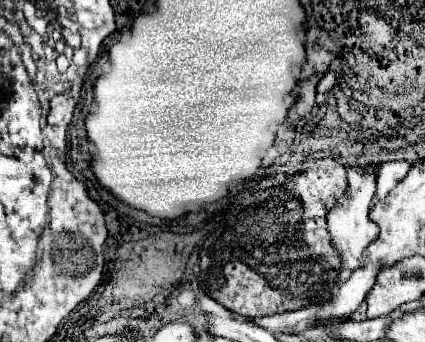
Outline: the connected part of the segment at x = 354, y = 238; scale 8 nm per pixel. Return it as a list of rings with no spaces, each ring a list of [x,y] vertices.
[[[370,165],[364,169],[362,177],[364,177],[364,183],[358,191],[354,191],[352,195],[346,195],[346,197],[340,197],[336,207],[328,211],[326,215],[326,221],[328,221],[328,233],[330,233],[330,241],[334,245],[334,249],[338,251],[340,255],[340,261],[342,261],[342,267],[344,269],[356,269],[360,267],[360,259],[356,257],[356,253],[364,251],[364,247],[368,243],[372,243],[372,239],[378,237],[378,225],[370,221],[368,213],[370,213],[370,207],[372,207],[372,197],[376,193],[376,165]]]

